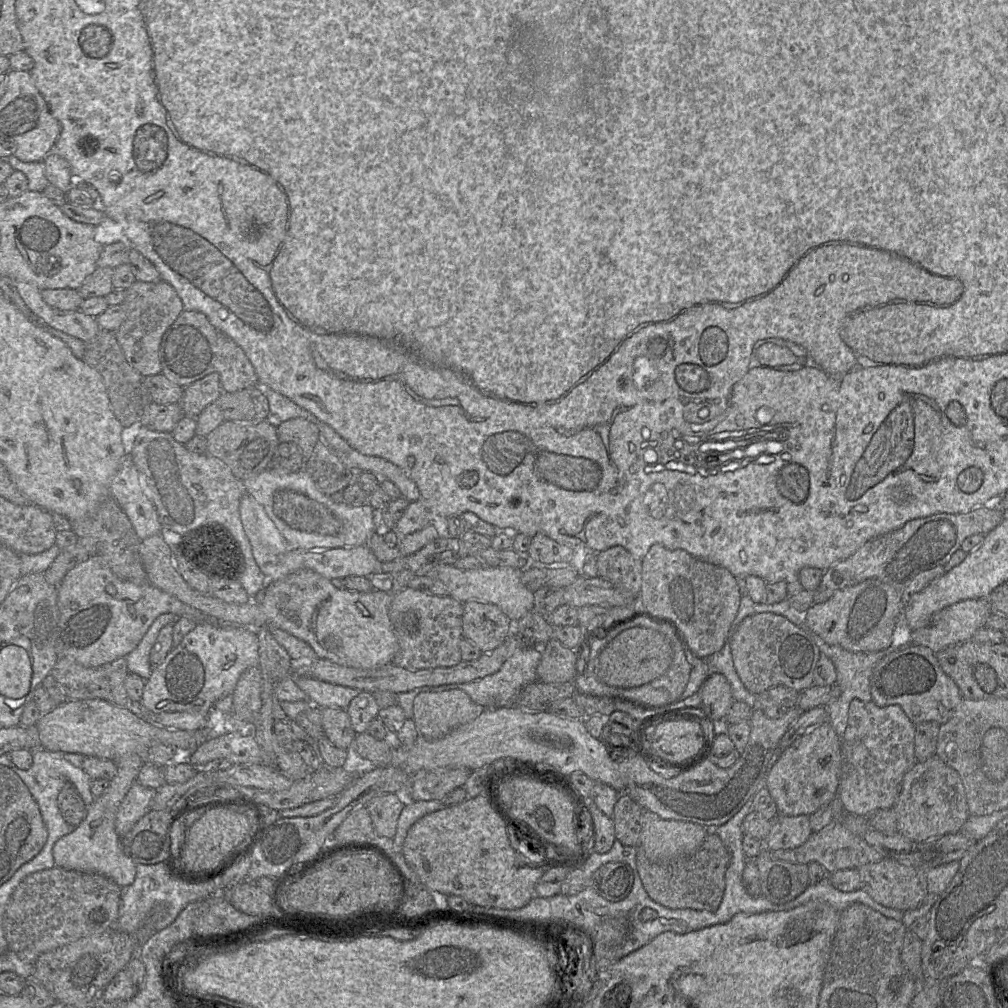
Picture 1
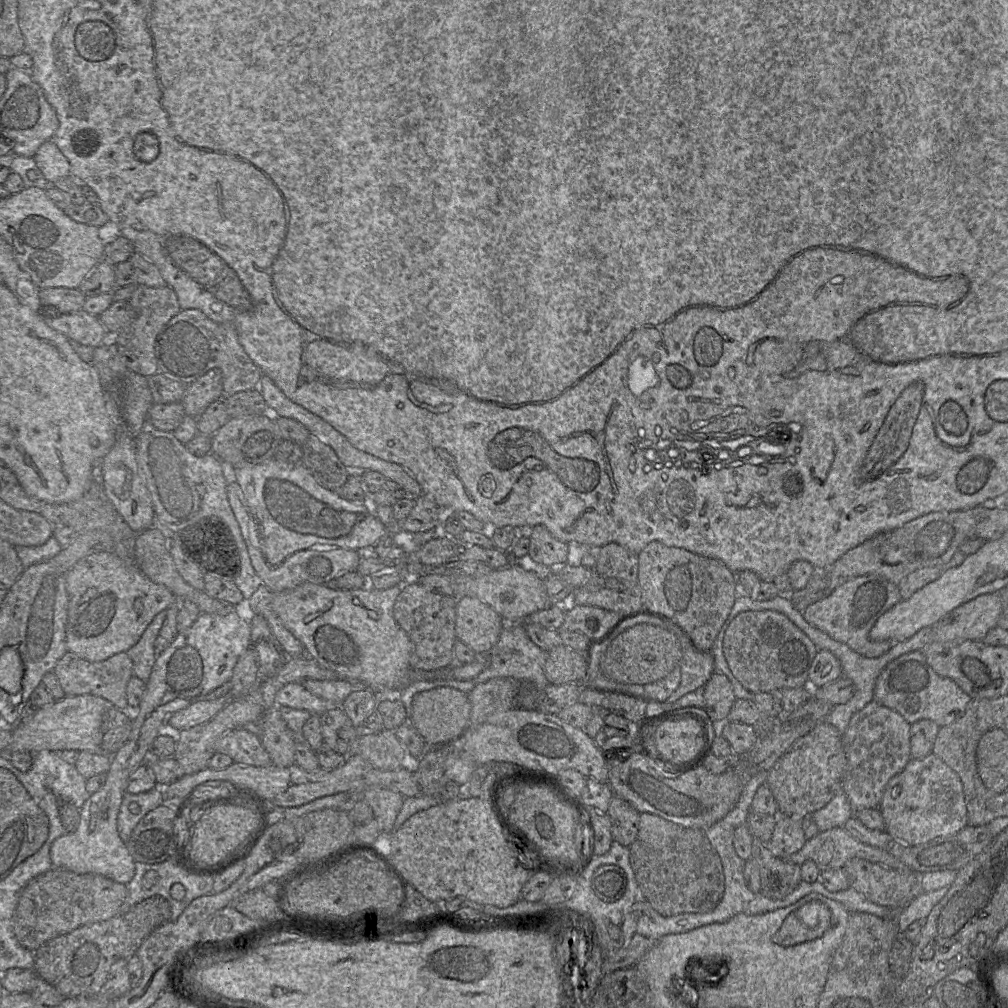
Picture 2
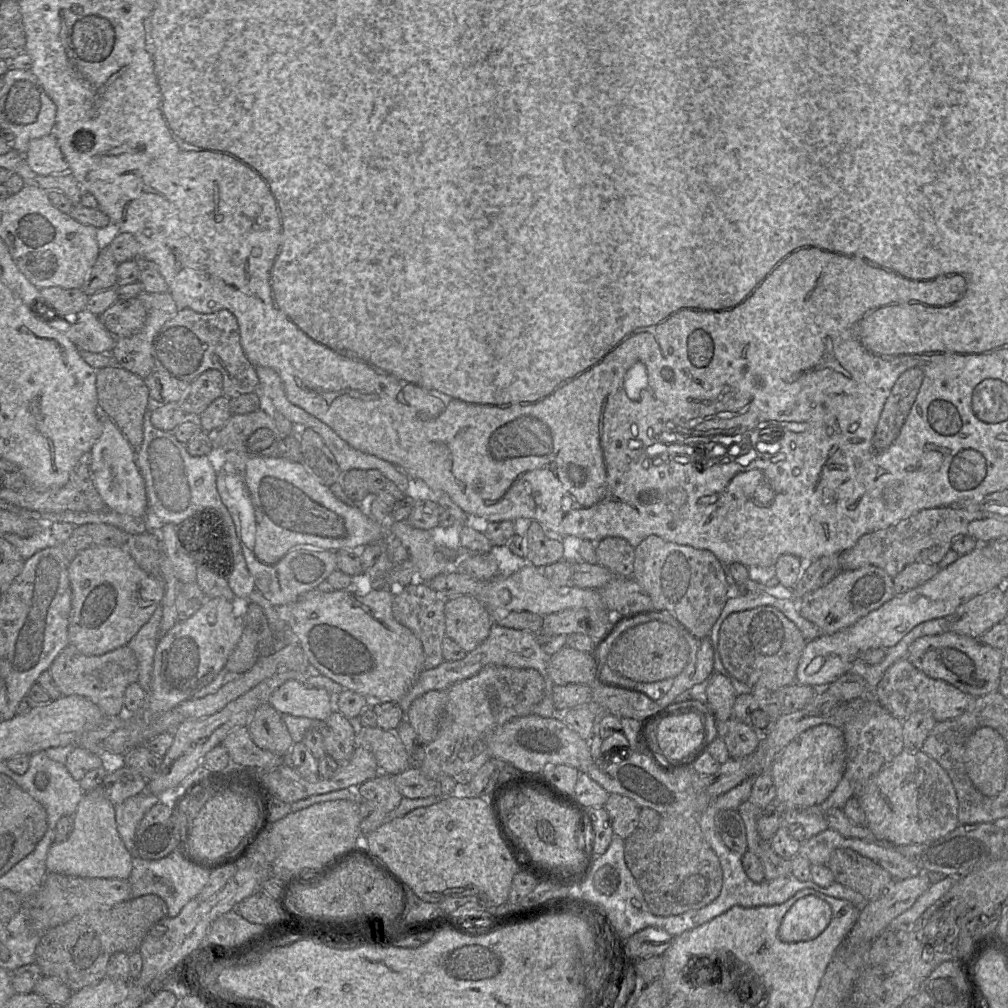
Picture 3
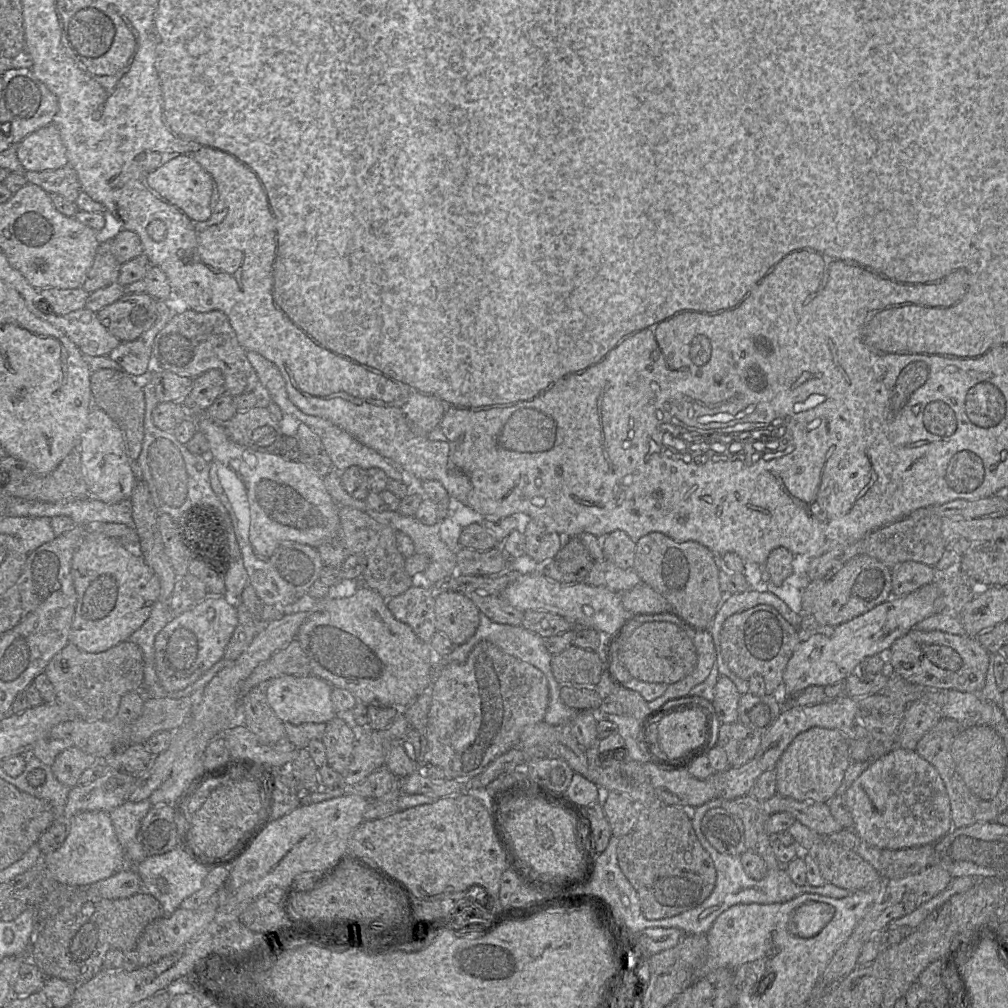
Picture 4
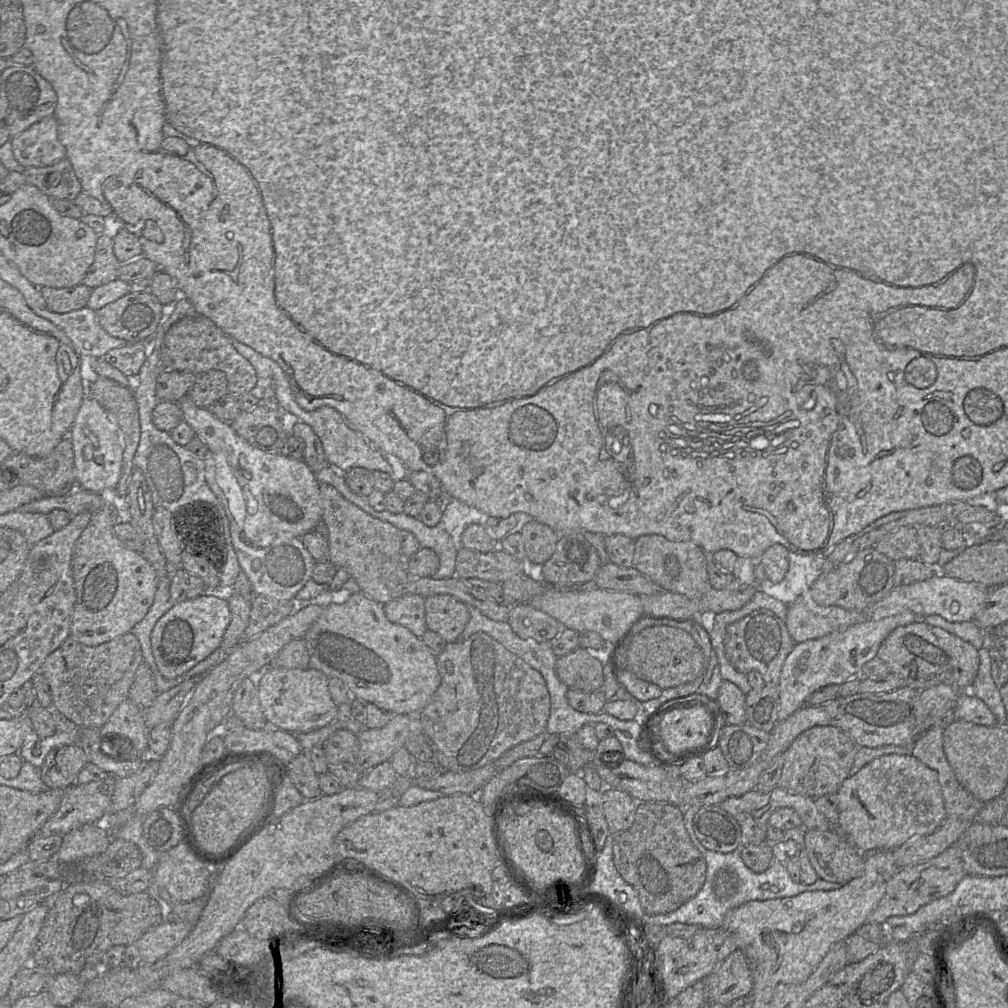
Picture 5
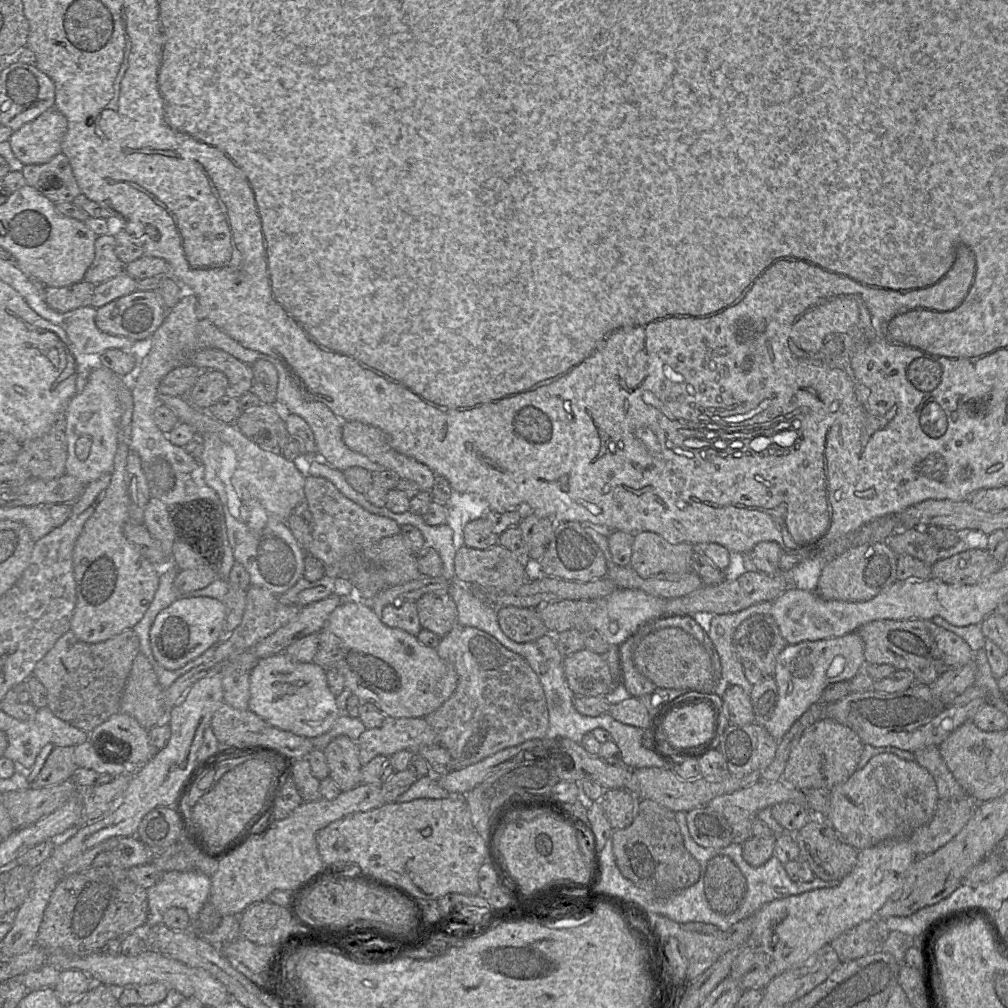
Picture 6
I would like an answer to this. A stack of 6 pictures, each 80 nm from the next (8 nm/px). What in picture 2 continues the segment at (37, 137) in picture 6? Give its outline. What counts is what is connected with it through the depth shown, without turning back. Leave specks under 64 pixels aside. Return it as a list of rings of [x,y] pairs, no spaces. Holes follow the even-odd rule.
[[[53,140],[44,142],[33,159],[50,184],[70,176],[70,163]]]

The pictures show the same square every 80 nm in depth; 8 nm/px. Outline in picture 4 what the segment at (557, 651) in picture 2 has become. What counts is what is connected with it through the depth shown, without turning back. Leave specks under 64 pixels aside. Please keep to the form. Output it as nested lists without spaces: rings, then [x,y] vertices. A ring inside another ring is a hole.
[[[573,645],[552,656],[551,669],[561,686],[596,687],[603,673],[597,652]]]

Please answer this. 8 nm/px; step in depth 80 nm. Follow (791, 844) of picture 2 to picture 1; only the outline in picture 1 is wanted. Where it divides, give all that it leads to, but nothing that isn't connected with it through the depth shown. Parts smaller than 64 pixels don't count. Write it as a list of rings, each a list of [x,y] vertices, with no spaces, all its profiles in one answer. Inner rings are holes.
[[[777,815],[764,845],[771,851],[794,849],[803,845],[812,833],[808,815]]]

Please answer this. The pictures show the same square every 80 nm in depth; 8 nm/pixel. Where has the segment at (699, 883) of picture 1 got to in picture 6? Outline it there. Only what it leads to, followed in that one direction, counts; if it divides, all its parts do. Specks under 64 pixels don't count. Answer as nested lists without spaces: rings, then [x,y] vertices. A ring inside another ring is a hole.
[[[638,799],[633,822],[624,829],[612,831],[612,847],[616,865],[621,874],[649,896],[668,899],[671,895],[691,887],[700,878],[700,865],[687,851],[676,822],[675,812],[648,799]]]

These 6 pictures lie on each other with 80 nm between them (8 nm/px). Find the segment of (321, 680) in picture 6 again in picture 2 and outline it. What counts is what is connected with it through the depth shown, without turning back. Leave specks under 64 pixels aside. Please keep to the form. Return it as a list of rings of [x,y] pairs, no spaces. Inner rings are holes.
[[[288,683],[275,696],[277,706],[307,710],[312,715],[322,715],[331,706],[324,699],[310,693],[301,683]]]

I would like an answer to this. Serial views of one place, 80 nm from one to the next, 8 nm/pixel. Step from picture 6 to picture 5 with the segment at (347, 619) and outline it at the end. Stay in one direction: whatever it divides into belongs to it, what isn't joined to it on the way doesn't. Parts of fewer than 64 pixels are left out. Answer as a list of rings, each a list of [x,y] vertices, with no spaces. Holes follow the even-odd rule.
[[[362,592],[352,594],[343,604],[331,603],[303,637],[306,641],[310,668],[324,673],[328,678],[341,679],[352,697],[373,703],[393,714],[418,714],[432,699],[440,685],[437,656],[408,628],[390,622],[384,605]]]

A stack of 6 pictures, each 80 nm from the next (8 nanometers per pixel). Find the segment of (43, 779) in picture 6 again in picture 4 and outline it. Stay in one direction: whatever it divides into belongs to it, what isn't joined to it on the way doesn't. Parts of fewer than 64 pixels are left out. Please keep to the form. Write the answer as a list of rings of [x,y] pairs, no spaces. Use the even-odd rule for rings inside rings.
[[[72,745],[57,755],[51,769],[59,782],[73,788],[82,773],[98,761],[95,756]]]

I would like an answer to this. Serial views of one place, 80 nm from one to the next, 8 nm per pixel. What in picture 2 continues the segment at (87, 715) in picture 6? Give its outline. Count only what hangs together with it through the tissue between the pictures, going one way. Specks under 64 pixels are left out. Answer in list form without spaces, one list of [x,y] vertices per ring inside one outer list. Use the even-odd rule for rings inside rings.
[[[67,651],[53,669],[66,696],[95,695],[111,702],[116,708],[129,710],[126,689],[134,675],[133,663],[127,652],[121,652],[100,662],[90,662]]]

